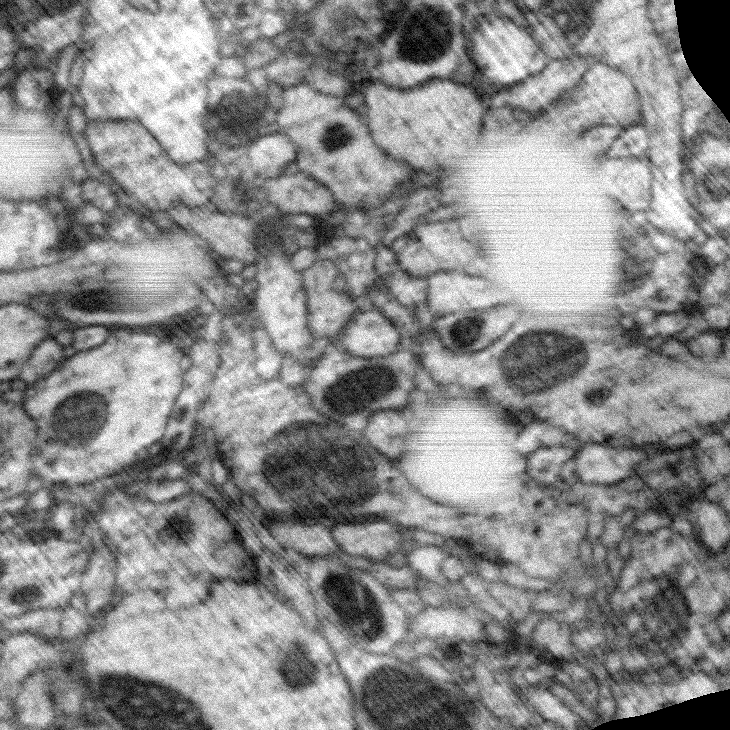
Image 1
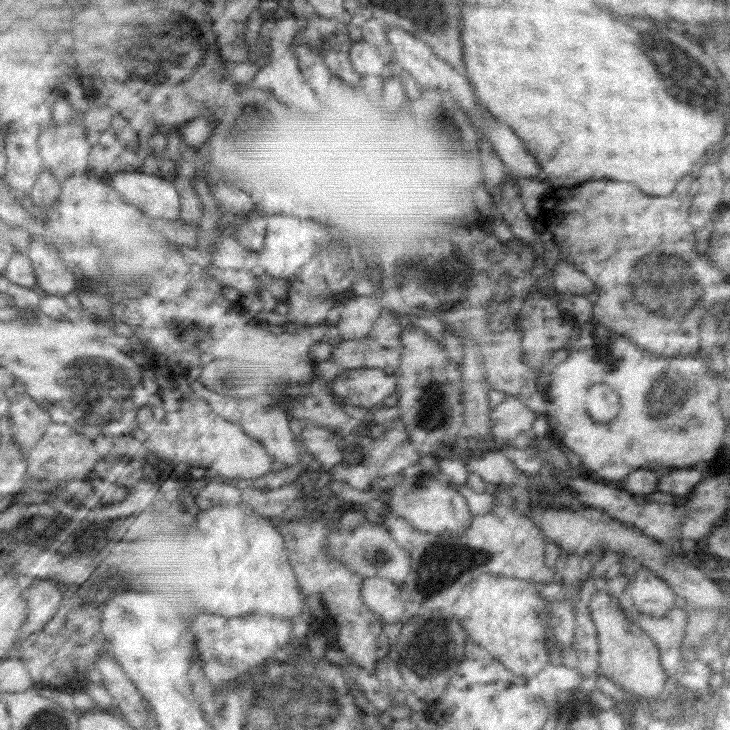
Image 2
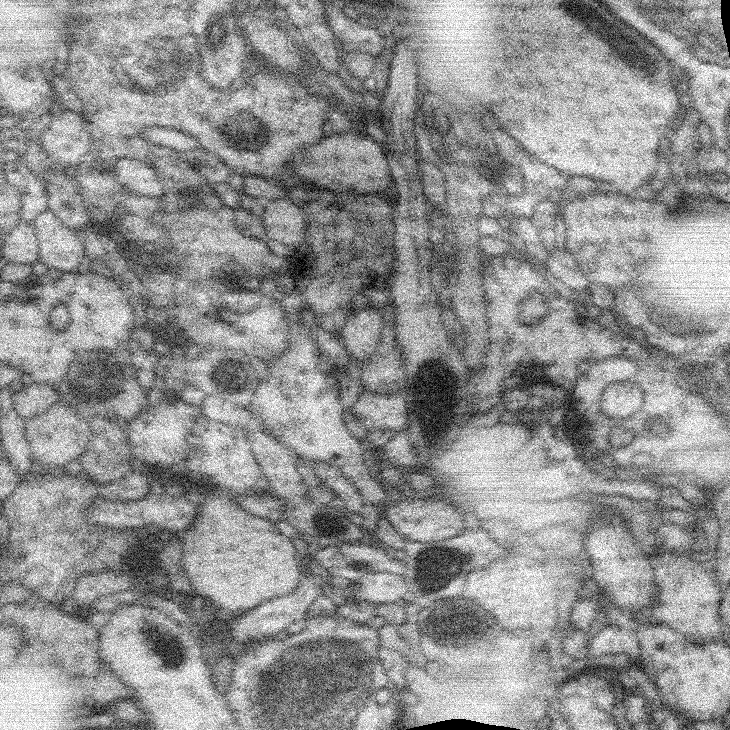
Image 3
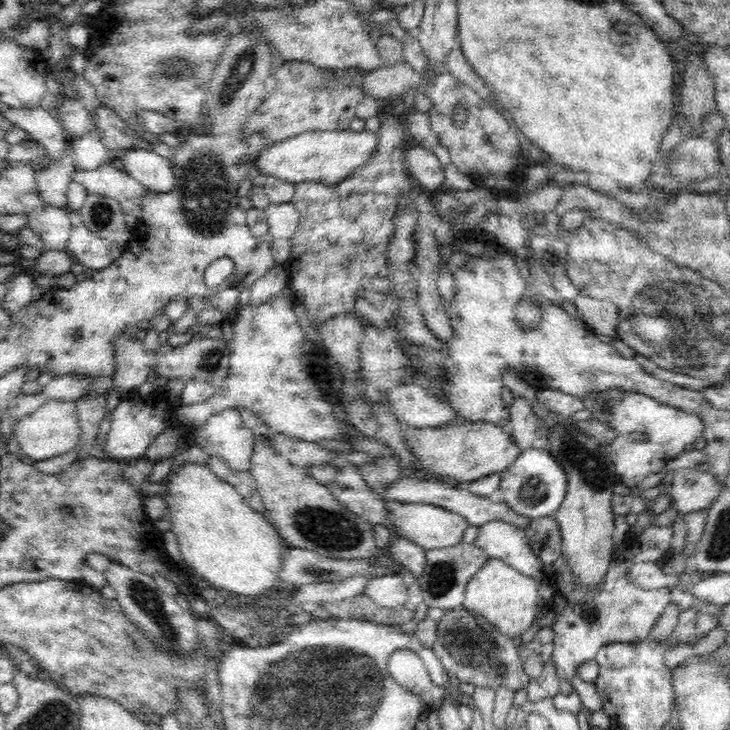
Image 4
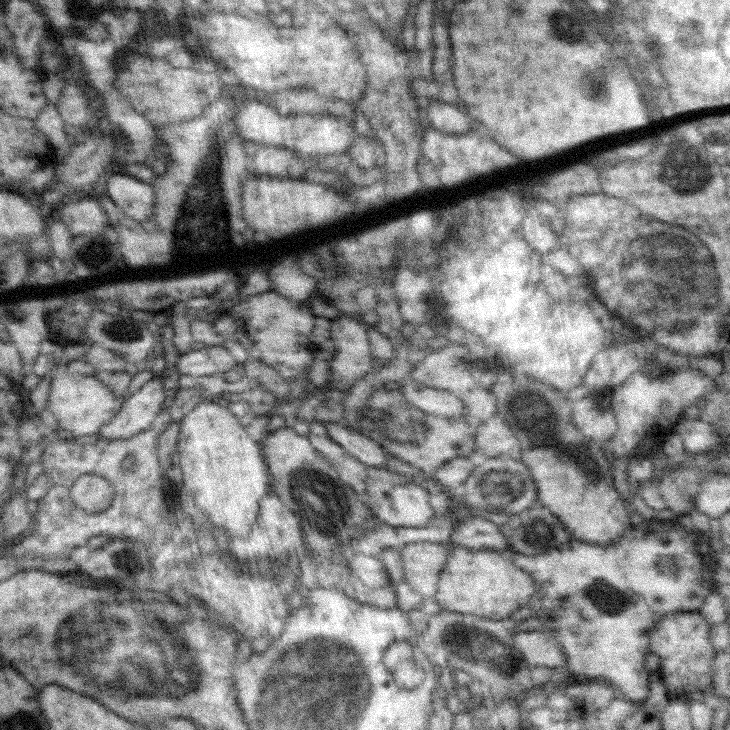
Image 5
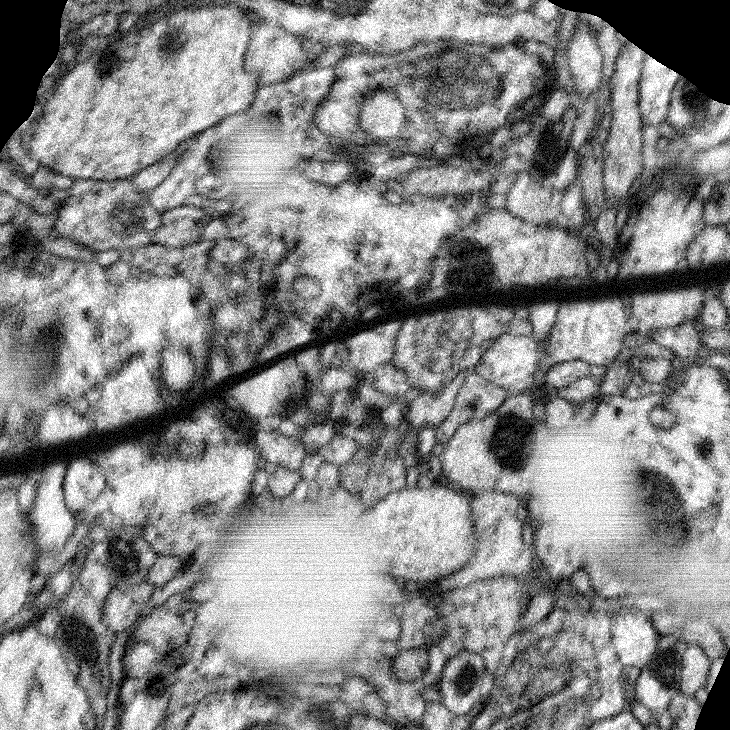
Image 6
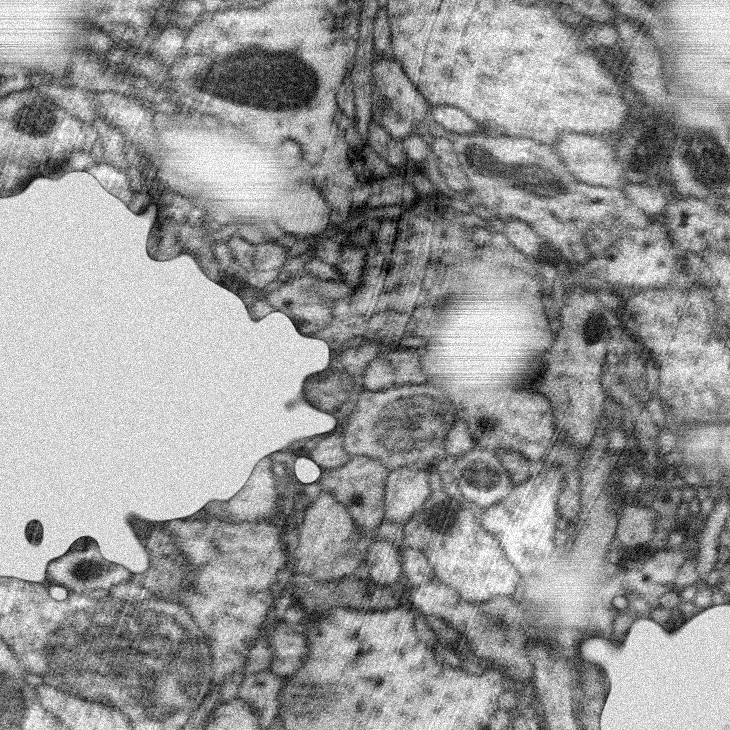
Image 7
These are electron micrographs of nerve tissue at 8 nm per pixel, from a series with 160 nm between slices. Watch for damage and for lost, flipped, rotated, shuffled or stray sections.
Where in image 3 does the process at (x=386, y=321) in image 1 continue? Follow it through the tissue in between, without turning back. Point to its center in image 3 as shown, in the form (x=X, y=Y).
(x=378, y=414)

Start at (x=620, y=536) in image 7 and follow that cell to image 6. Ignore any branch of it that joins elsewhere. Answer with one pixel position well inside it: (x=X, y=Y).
(x=622, y=153)

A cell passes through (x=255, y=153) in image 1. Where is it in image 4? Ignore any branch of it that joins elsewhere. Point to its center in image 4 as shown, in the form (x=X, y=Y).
(x=388, y=590)

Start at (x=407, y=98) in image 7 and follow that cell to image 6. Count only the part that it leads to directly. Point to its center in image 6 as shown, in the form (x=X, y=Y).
(x=109, y=215)

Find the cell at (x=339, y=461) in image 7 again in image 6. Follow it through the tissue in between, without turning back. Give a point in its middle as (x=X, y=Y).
(x=434, y=409)

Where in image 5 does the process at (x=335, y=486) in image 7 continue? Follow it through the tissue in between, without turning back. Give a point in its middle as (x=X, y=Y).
(x=351, y=471)

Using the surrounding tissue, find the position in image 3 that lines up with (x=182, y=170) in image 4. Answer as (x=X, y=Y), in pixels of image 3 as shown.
(x=162, y=172)

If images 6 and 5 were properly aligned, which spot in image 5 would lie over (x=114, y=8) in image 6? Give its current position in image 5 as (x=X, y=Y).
(x=604, y=5)

